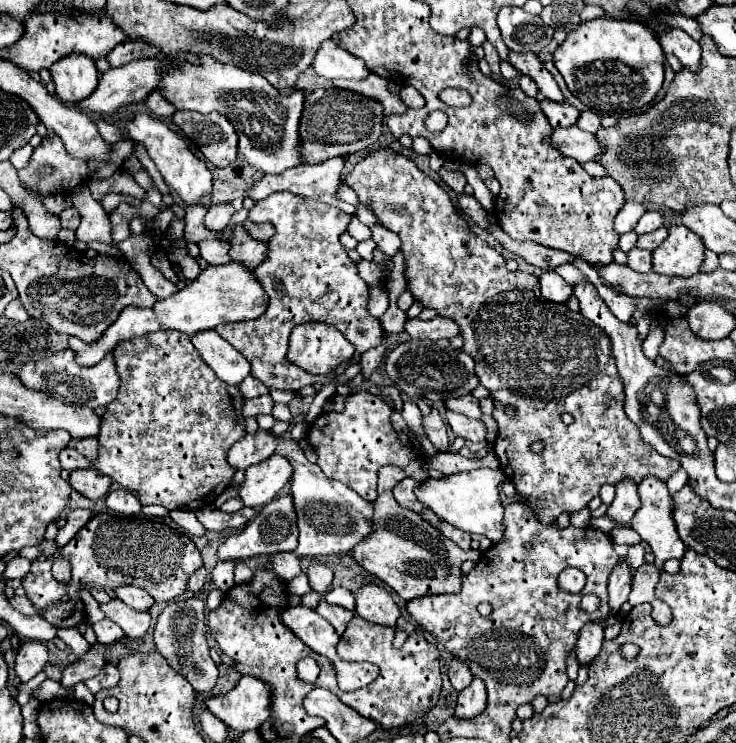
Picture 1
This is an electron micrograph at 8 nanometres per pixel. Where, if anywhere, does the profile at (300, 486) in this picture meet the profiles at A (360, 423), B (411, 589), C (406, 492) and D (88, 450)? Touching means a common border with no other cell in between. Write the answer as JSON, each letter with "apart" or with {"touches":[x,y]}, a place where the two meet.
{"A":{"touches":[343,483]},"B":{"touches":[371,527]},"C":"apart","D":"apart"}

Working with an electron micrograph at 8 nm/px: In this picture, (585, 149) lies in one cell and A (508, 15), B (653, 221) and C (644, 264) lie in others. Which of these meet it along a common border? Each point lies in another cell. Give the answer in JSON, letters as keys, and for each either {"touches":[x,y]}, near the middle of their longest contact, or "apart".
{"A":"apart","B":"apart","C":"apart"}

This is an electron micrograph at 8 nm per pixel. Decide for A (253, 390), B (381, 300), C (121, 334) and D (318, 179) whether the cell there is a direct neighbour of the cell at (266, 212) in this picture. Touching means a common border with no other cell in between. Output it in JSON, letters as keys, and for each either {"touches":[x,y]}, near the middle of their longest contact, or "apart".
{"A":{"touches":[260,381]},"B":{"touches":[367,306]},"C":{"touches":[256,317]},"D":{"touches":[307,197]}}

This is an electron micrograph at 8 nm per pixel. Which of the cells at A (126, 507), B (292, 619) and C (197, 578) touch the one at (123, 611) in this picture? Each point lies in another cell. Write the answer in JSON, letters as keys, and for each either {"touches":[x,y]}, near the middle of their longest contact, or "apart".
{"A":"apart","B":"apart","C":"apart"}

